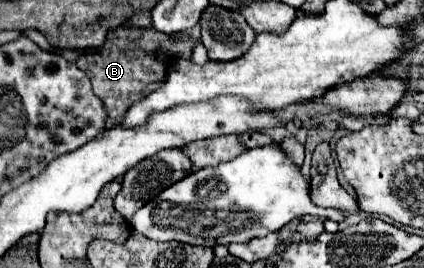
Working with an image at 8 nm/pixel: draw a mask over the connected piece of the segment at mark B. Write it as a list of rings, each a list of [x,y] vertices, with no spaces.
[[[121,25],[113,31],[107,33],[105,43],[101,49],[93,53],[81,53],[81,57],[75,61],[79,69],[87,73],[87,77],[93,83],[93,89],[97,97],[103,101],[103,107],[107,109],[107,117],[111,121],[123,121],[125,113],[129,107],[137,101],[141,101],[147,91],[153,87],[149,83],[163,81],[167,75],[167,65],[165,61],[171,57],[181,57],[181,59],[191,59],[195,39],[185,35],[185,33],[175,33],[175,35],[165,35],[153,27],[131,27],[131,25]]]

